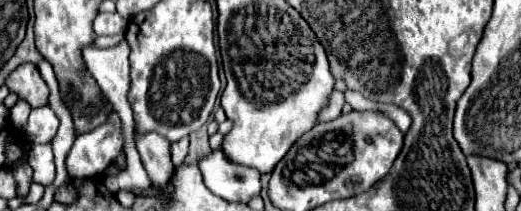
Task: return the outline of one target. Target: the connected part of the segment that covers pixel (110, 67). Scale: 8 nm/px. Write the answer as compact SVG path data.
M87 45L81 51L89 73L95 77L111 107L119 113L123 133L129 137L133 129L133 111L127 103L129 91L129 53L99 53L97 47Z

